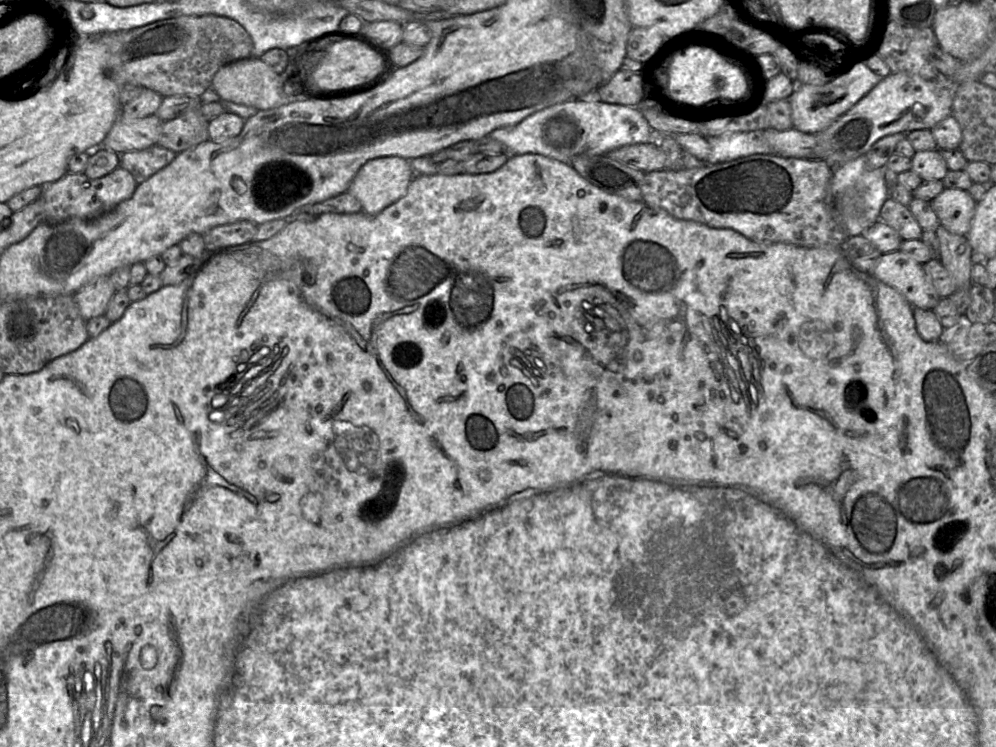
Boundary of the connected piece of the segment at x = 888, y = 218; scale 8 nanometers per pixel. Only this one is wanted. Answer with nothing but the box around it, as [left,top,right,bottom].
[879,198,922,240]

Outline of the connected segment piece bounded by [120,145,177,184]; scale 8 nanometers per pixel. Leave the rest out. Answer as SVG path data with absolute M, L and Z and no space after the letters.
M152 145L142 150L125 152L120 155L120 166L127 169L135 181L140 184L168 165L177 153Z

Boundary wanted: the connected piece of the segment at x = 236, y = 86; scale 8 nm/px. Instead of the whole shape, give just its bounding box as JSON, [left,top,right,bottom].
[210,57,291,110]

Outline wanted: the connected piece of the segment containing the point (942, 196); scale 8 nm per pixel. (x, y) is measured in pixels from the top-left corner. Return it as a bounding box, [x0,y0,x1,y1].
[930,188,976,236]

